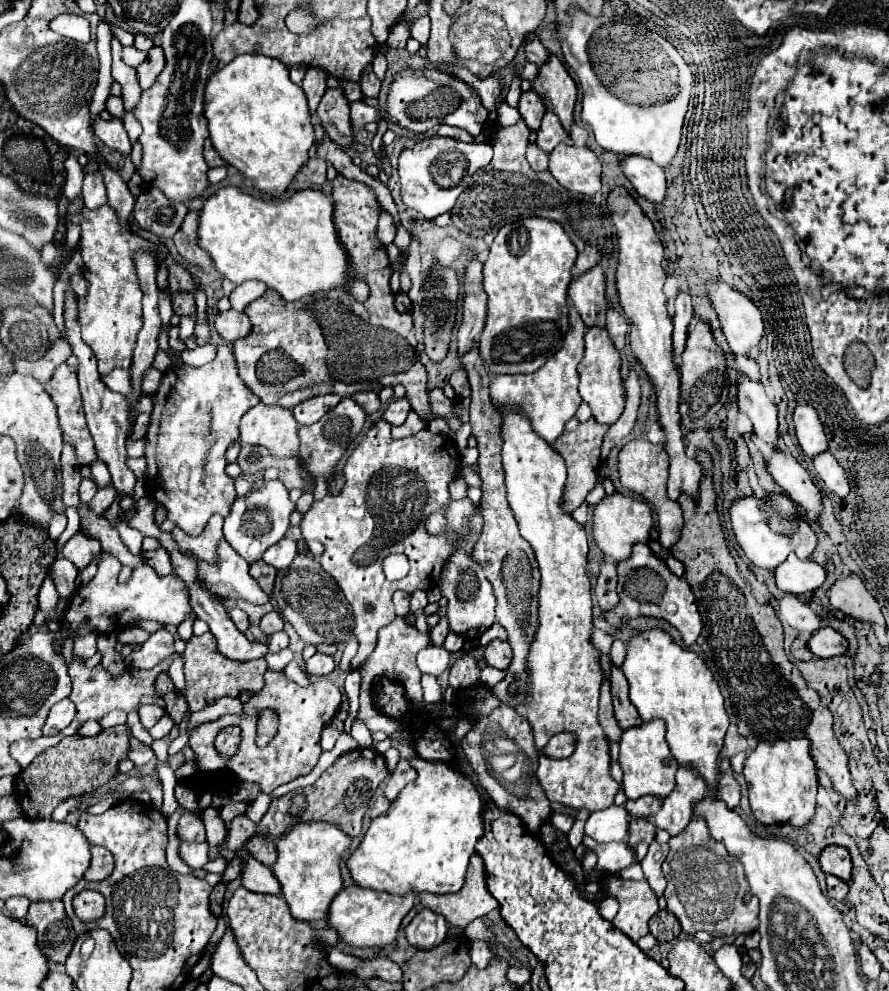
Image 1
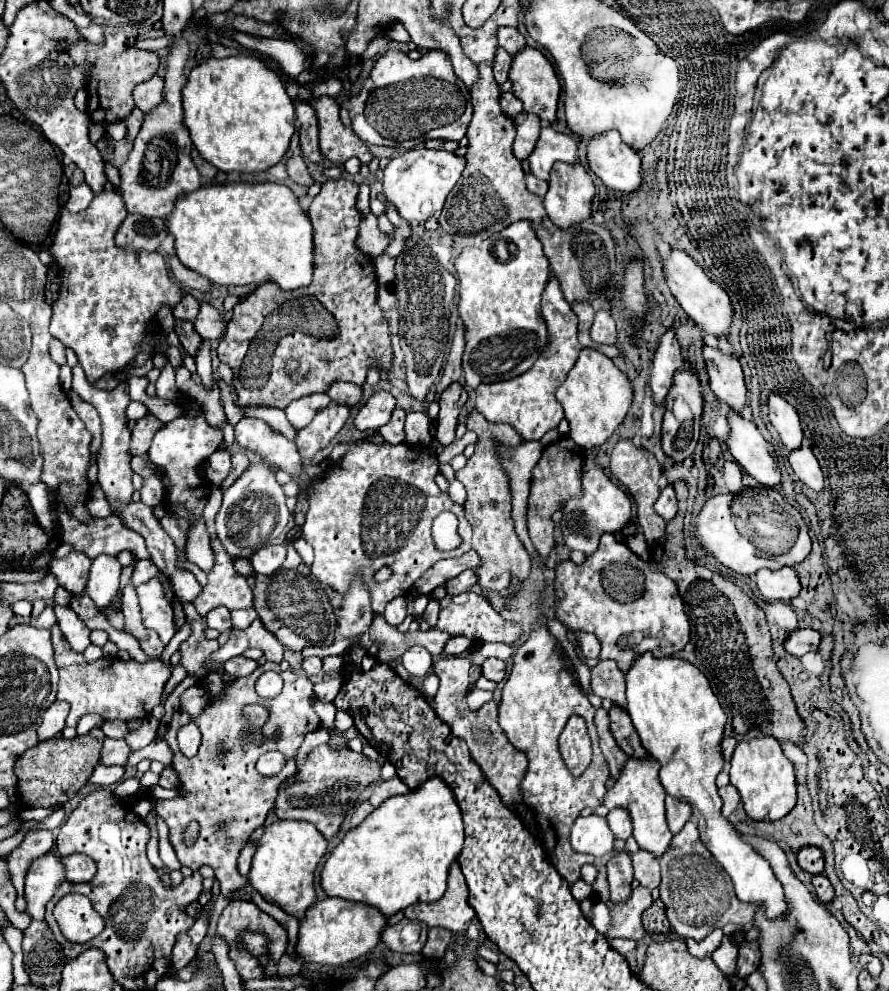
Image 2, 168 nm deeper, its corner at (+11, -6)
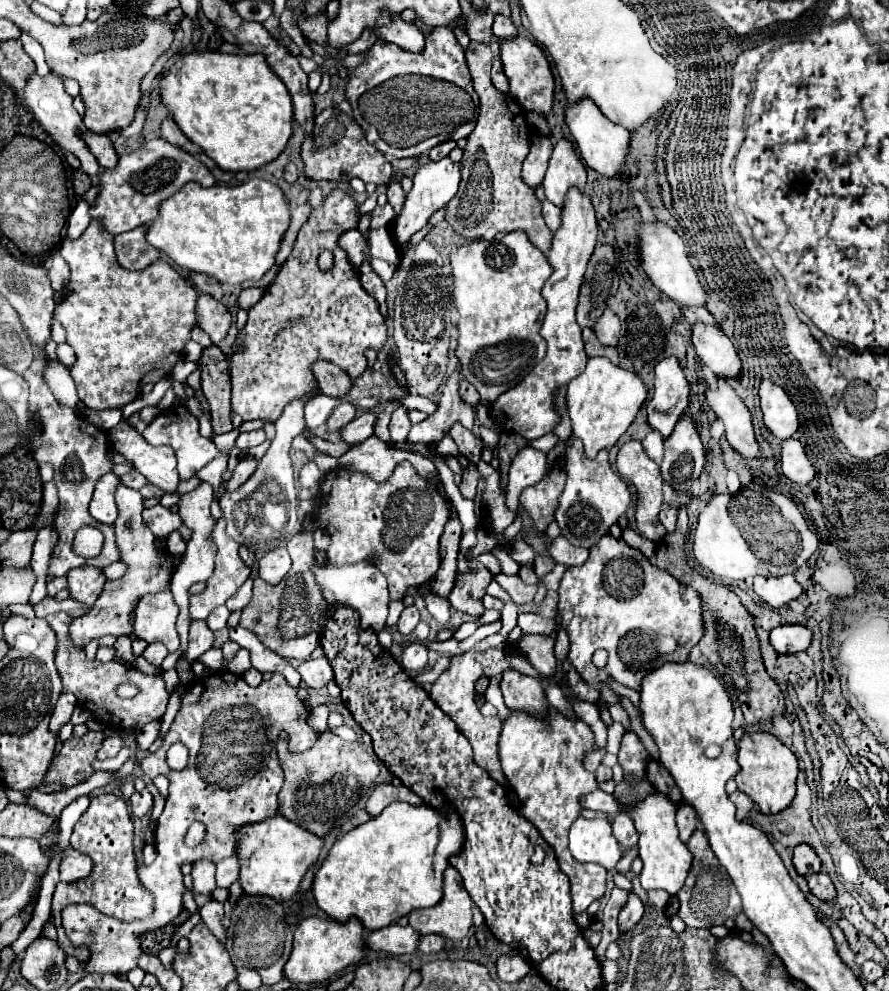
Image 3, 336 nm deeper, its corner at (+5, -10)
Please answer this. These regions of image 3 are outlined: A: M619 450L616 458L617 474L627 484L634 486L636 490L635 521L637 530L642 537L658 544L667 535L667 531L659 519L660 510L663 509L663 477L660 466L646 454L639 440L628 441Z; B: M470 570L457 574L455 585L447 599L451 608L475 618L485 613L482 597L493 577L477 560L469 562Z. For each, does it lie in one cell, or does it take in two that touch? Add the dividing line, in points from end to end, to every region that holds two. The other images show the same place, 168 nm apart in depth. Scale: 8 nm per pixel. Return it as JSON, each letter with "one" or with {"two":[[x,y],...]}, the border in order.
{"A":"one","B":"one"}

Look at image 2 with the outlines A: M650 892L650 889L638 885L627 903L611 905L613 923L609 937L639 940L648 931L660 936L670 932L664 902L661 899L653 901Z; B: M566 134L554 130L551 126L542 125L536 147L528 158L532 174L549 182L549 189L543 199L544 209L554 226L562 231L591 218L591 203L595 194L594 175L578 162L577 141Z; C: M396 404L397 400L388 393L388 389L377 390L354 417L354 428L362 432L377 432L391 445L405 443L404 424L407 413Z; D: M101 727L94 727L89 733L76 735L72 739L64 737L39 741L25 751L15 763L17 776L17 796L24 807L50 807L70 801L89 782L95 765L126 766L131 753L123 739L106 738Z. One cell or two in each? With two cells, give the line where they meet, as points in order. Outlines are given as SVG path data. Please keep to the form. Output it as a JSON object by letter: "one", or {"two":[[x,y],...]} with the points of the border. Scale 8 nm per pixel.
{"A":{"two":[[653,901],[641,914],[641,922],[645,931]]},"B":{"two":[[577,162],[558,161],[551,168],[549,181]]},"C":{"two":[[396,406],[391,411],[387,421],[377,431]]},"D":{"two":[[106,738],[99,750],[99,762]]}}

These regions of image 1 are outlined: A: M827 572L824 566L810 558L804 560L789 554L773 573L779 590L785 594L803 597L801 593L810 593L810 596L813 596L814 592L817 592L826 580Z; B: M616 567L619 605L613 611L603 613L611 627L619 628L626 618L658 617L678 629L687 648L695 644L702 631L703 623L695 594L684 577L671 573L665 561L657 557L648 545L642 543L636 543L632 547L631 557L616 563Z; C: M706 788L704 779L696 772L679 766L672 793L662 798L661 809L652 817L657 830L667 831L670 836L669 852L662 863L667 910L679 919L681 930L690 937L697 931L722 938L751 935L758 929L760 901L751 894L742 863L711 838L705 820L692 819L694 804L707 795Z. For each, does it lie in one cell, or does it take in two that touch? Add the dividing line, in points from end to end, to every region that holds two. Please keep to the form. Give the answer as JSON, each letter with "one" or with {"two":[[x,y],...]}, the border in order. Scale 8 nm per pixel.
{"A":"one","B":"one","C":{"two":[[692,819],[680,832],[670,837]]}}

